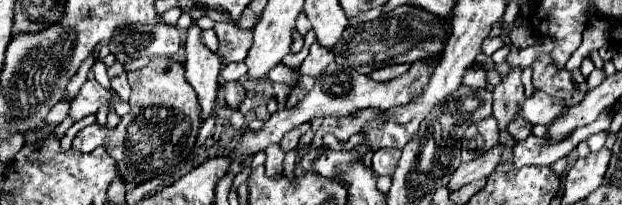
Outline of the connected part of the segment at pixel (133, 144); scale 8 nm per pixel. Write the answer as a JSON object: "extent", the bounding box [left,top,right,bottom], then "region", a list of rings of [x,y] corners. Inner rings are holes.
{"extent":[72,59,200,189],"region":[[[152,59],[144,69],[130,71],[128,81],[132,85],[130,107],[132,111],[122,117],[116,129],[102,129],[100,125],[84,127],[72,147],[76,151],[92,151],[104,145],[106,151],[116,159],[120,175],[126,179],[128,189],[172,171],[192,151],[198,129],[200,129],[200,103],[196,91],[188,87],[184,79],[184,67],[172,59]]]}

